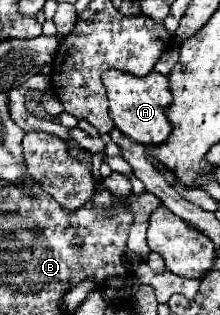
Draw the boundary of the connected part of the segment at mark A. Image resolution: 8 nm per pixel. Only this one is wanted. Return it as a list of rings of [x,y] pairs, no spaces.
[[[105,71],[103,85],[109,97],[109,115],[119,131],[125,137],[141,143],[141,145],[161,145],[173,131],[171,121],[167,121],[167,109],[173,103],[173,95],[169,91],[169,81],[165,75],[151,71],[145,77],[133,77],[123,71]]]

